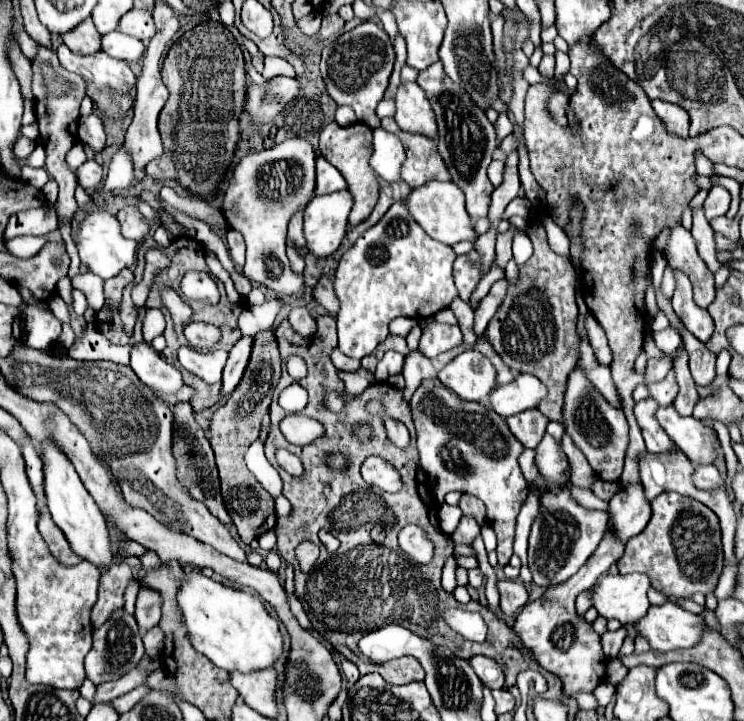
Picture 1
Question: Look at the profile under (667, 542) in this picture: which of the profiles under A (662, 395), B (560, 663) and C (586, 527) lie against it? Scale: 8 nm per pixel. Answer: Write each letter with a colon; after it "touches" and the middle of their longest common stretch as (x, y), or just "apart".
A: apart
B: touches (622, 554)
C: apart

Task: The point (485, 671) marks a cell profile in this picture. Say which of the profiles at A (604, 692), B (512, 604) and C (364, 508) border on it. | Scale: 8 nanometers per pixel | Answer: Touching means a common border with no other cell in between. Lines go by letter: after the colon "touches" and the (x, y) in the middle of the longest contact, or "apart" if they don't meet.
A: apart
B: apart
C: touches (496, 661)

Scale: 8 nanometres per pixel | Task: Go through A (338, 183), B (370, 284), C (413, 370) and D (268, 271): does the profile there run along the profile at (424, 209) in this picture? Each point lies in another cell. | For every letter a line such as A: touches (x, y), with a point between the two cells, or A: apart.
A: apart
B: touches (421, 225)
C: apart
D: apart

